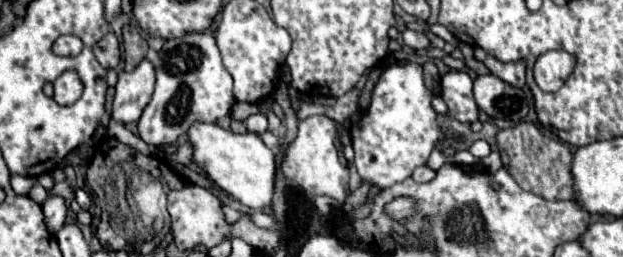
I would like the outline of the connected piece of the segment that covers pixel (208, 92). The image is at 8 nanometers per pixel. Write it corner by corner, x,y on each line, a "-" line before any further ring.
193,32
193,34
185,34
181,38
167,40
155,56
149,56
149,60
155,66
157,84
155,84
155,92
153,92
151,102
145,106
145,110
137,122
139,138
143,142
147,142
151,146
175,144
179,136
189,132
191,124
195,124
195,122
217,122
219,118
223,118
231,112
231,106
235,102
233,92
231,92
233,78
221,62
221,54
219,54
219,48
217,48
211,32

